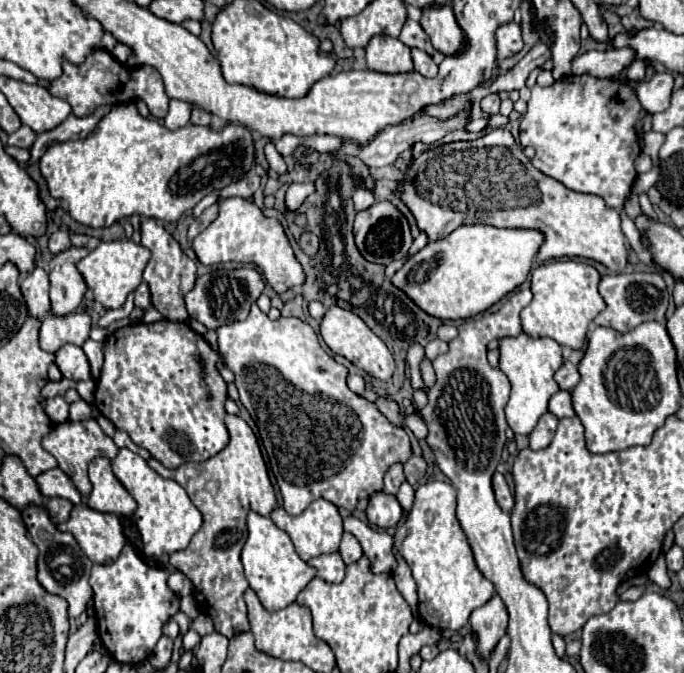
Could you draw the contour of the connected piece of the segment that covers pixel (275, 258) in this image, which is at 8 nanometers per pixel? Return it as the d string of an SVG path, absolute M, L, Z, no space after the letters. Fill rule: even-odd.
M241 197L221 199L217 219L193 239L191 247L203 265L213 265L213 263L221 263L221 261L255 263L257 269L263 273L265 281L277 293L283 293L285 289L289 289L293 285L301 285L305 279L303 269L297 263L293 249L291 249L279 221L263 217L261 209L255 203L241 199Z

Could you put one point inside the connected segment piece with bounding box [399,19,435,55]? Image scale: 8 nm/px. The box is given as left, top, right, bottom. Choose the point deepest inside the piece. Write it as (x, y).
(413, 35)

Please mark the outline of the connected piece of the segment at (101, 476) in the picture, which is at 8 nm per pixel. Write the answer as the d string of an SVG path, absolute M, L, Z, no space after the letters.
M97 457L89 463L89 479L93 489L87 499L87 505L91 509L115 513L115 515L131 515L135 511L137 507L135 499L113 475L107 457Z

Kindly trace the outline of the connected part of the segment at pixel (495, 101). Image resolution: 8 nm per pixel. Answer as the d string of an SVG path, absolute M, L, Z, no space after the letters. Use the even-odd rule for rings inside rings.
M487 95L485 99L481 99L481 109L487 113L487 115L495 115L499 113L499 95Z

